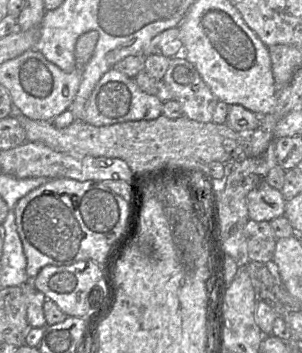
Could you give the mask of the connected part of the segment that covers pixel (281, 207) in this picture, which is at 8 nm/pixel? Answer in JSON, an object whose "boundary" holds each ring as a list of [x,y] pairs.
{"boundary":[[[265,180],[261,181],[247,194],[249,219],[268,221],[284,216],[286,199],[280,190],[271,187]]]}

